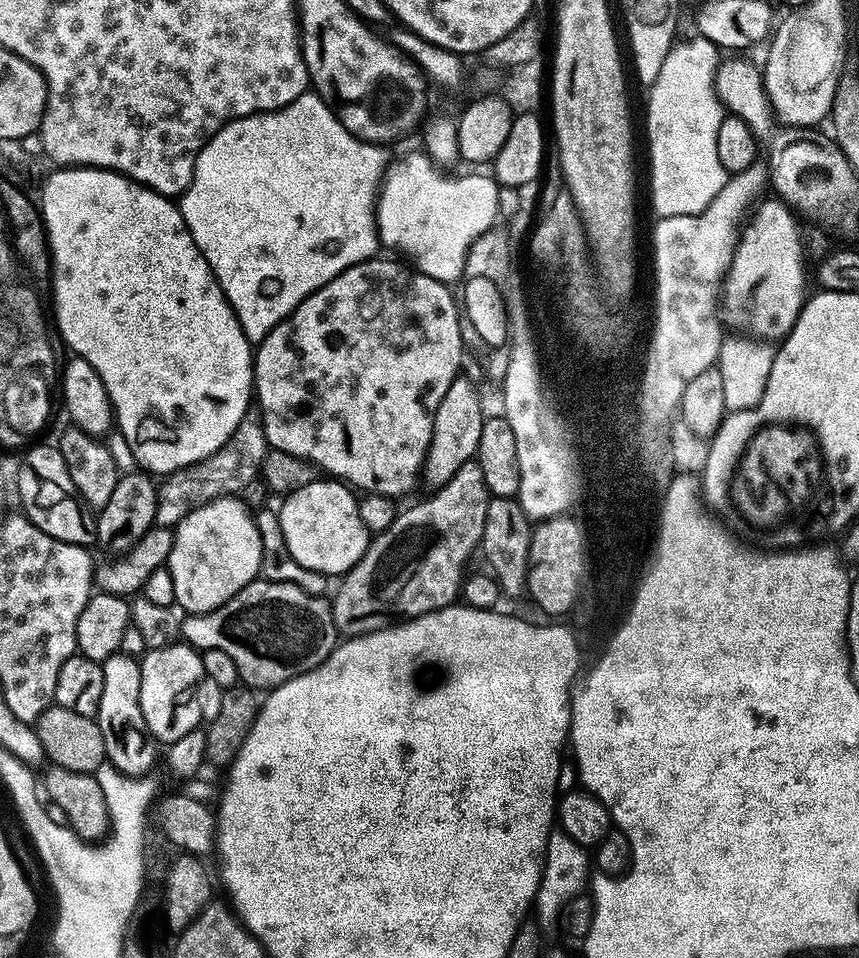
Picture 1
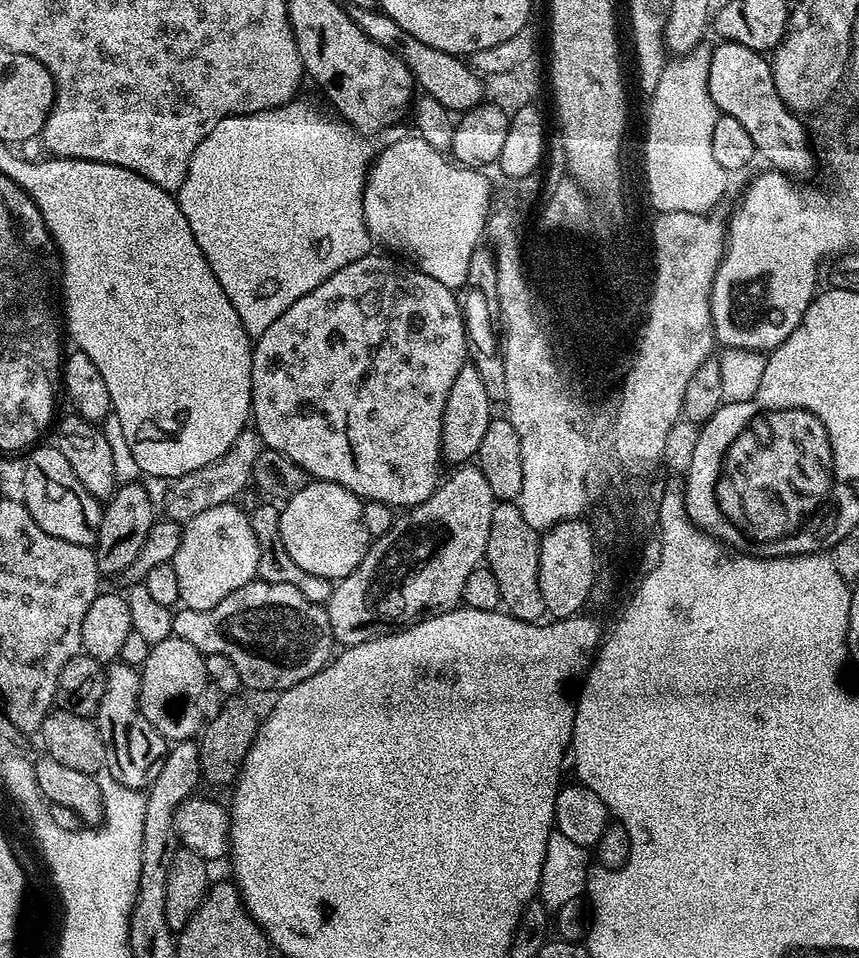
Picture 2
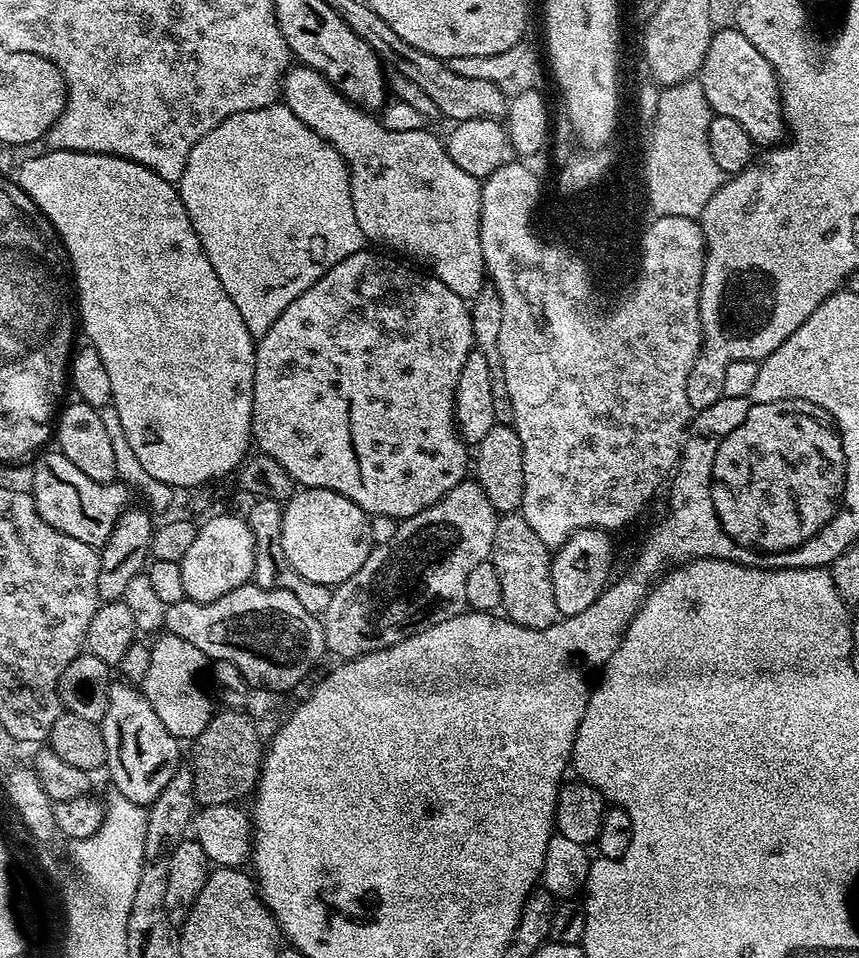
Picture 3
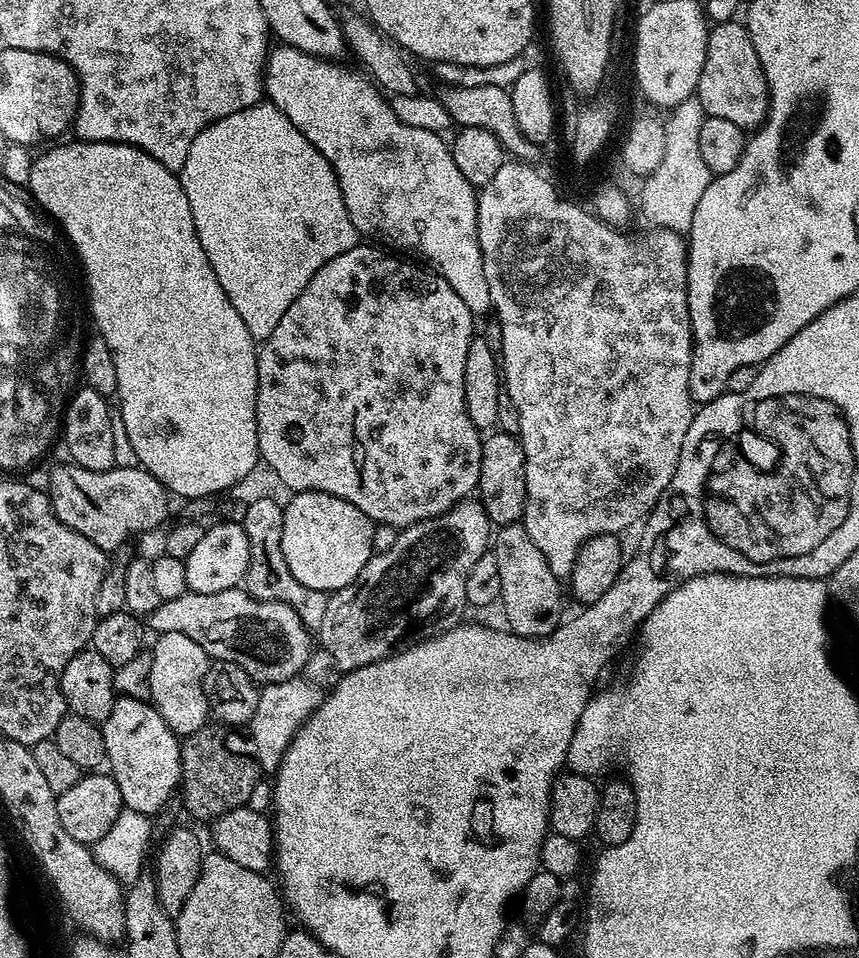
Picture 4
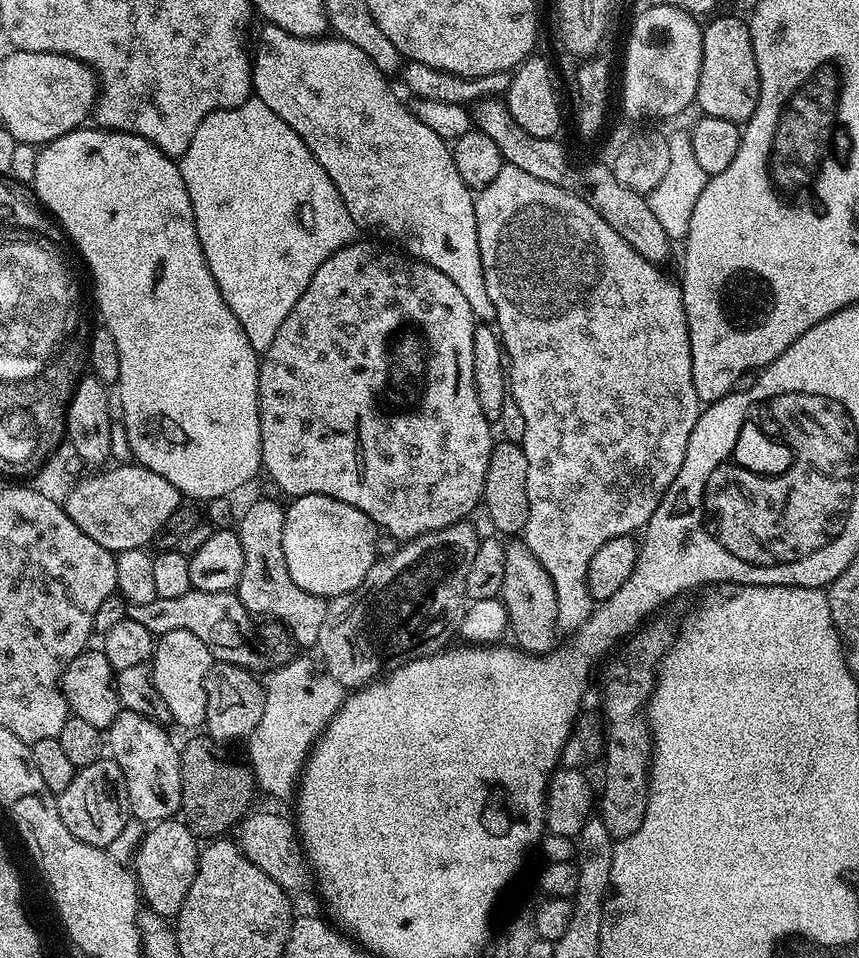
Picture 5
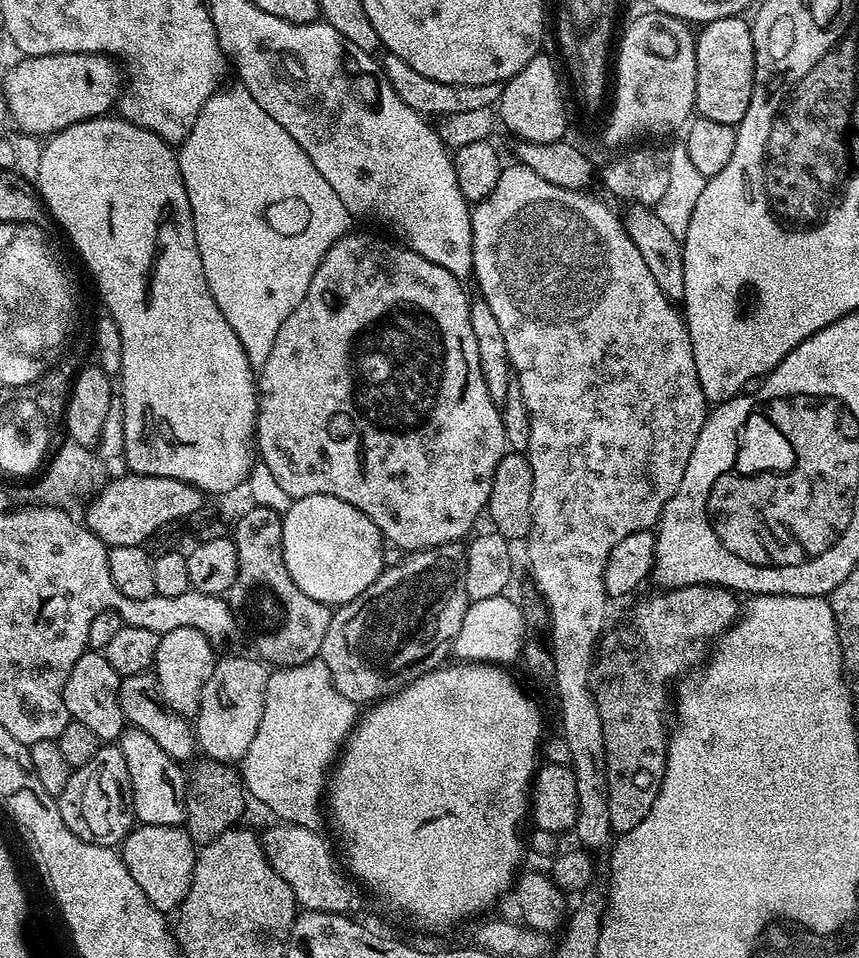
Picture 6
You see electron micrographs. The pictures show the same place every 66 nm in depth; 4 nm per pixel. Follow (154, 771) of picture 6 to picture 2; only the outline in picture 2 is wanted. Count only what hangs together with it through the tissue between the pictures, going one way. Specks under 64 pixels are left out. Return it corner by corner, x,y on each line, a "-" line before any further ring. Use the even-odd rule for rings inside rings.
119,662
107,665
106,694
102,694
102,706
94,719
100,725
111,767
119,781
130,788
143,789
150,780
147,772
151,773
166,755
166,741
140,709
140,674
137,669

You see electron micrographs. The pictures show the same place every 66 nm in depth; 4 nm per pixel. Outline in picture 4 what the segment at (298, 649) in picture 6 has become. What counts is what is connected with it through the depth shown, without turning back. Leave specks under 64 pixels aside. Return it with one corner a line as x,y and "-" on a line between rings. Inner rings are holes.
260,498
246,506
246,518
243,526
246,538
250,542
250,562
242,581
244,591
259,600
277,600
289,604
302,618
309,630
318,630
326,614
329,593
322,590
310,590
290,574
286,566
286,554
282,554
282,522
284,521
284,504
280,500

